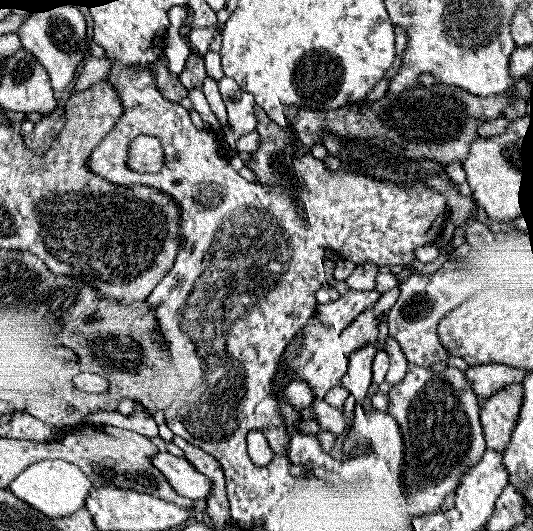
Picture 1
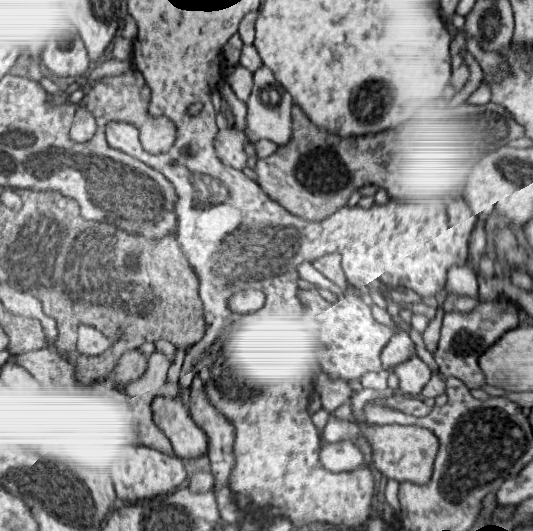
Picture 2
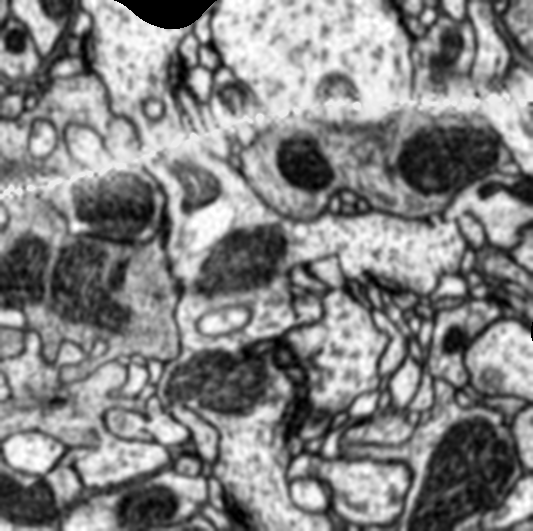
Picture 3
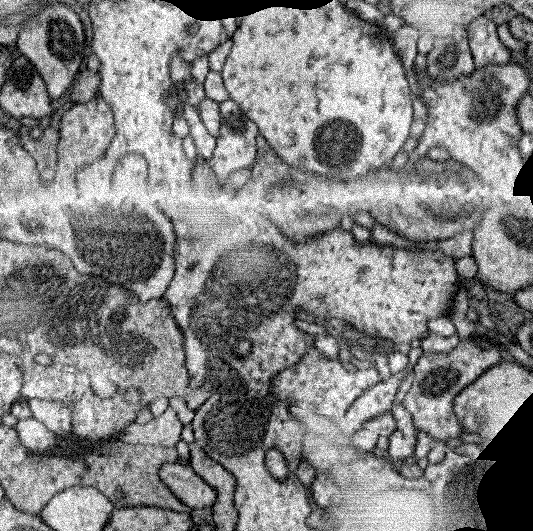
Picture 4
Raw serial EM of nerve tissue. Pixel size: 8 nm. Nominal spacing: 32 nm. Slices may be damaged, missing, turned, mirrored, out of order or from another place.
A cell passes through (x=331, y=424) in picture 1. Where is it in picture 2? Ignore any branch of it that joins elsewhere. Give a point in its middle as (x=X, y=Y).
(x=486, y=438)

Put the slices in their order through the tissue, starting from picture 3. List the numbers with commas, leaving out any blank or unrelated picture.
3, 2, 4, 1

